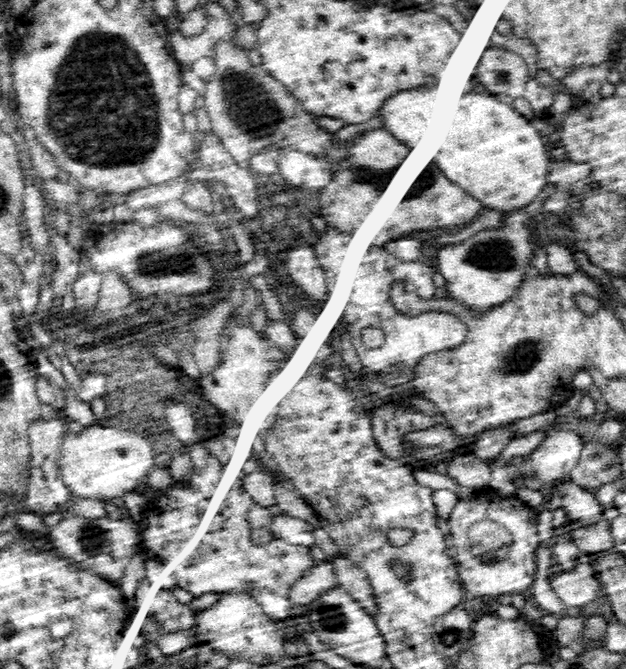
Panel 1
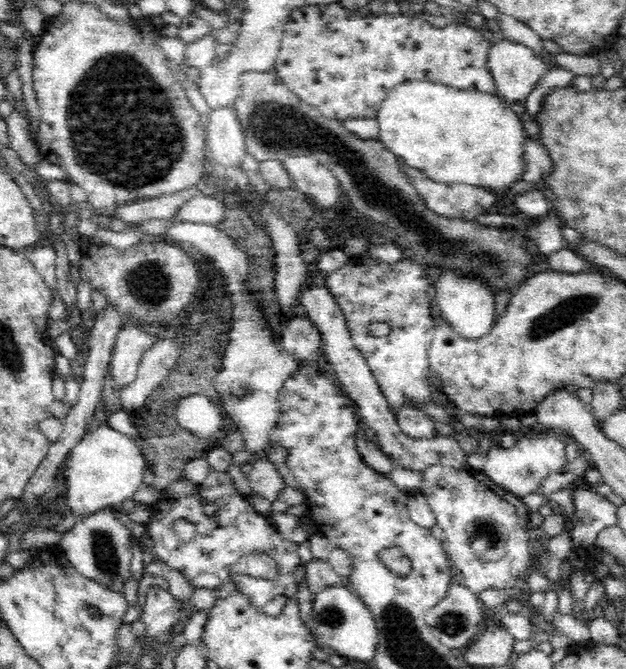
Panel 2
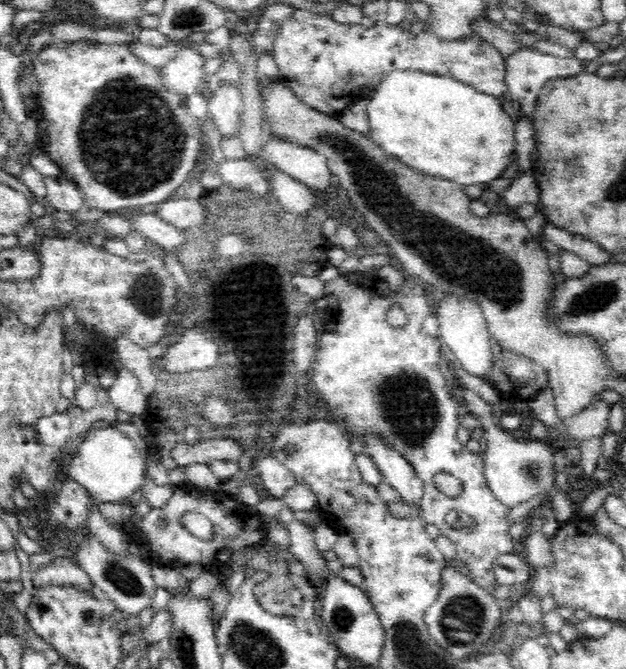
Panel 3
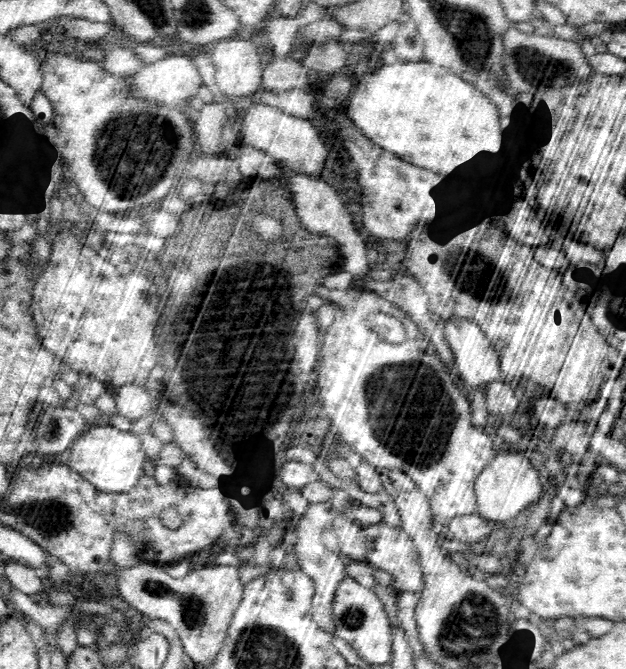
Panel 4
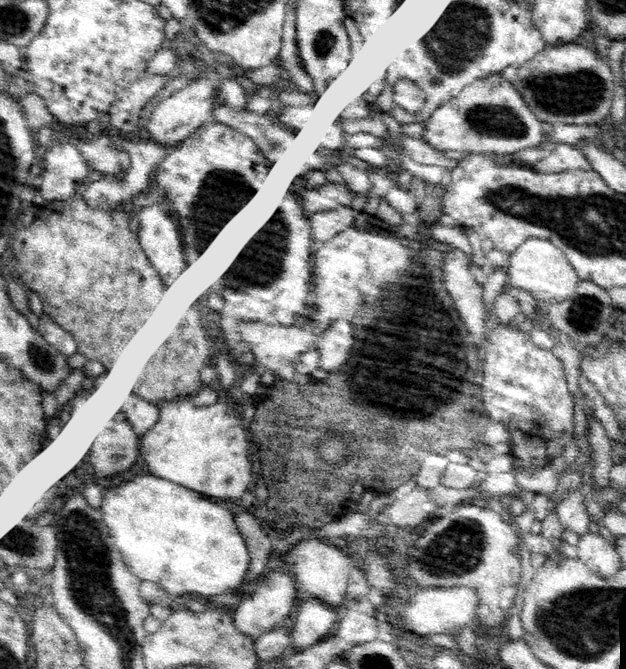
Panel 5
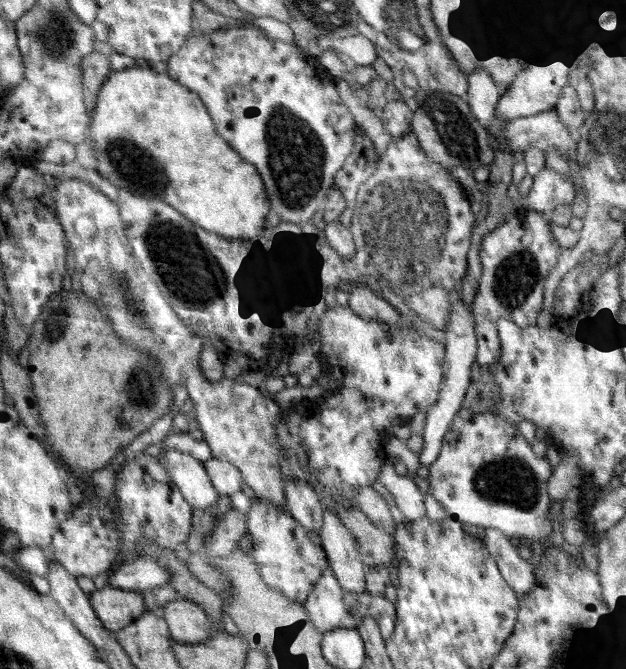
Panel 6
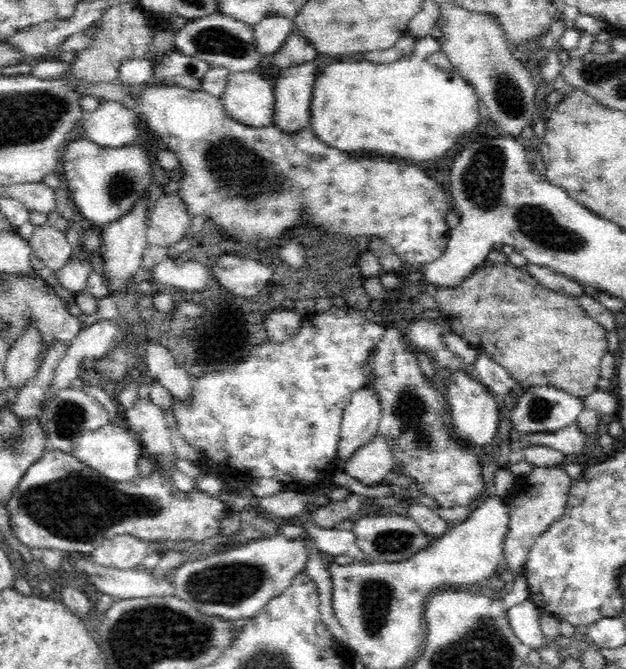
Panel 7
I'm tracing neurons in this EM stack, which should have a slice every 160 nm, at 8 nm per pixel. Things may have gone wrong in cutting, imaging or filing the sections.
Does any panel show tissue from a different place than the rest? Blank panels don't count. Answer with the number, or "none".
6

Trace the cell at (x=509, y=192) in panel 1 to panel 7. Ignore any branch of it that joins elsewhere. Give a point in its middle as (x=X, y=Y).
(x=412, y=110)

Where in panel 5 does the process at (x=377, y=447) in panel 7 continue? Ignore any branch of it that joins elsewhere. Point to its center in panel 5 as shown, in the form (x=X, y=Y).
(x=312, y=200)

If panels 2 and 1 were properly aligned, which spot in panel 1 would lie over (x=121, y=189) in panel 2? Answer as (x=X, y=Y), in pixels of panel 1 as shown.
(x=110, y=183)

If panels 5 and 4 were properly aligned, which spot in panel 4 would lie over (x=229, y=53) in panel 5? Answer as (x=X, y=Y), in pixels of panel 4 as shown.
(x=462, y=586)

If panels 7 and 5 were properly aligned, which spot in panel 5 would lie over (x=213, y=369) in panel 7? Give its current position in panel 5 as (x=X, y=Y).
(x=427, y=333)

